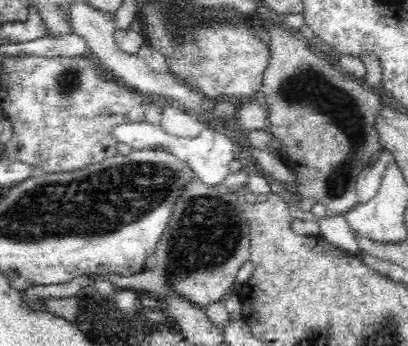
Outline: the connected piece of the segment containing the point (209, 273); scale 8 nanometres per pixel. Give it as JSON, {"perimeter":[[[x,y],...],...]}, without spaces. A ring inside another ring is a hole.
{"perimeter":[[[193,172],[185,179],[173,207],[169,211],[166,228],[158,240],[156,250],[157,267],[153,272],[144,271],[133,276],[117,276],[109,274],[108,279],[115,288],[120,290],[143,290],[151,297],[159,299],[164,295],[166,288],[171,288],[203,308],[211,301],[222,301],[236,282],[236,274],[242,264],[249,261],[250,257],[250,224],[247,220],[247,209],[240,206],[235,194],[226,191],[222,186],[209,187],[205,185]]]}

